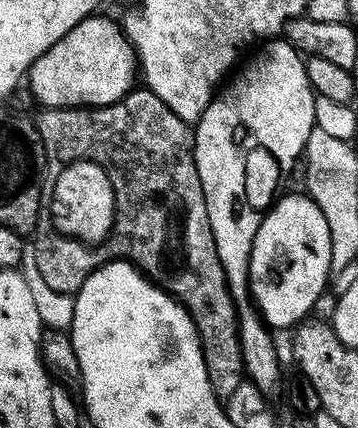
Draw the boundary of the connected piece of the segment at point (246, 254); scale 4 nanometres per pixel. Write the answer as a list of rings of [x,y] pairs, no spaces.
[[[278,37],[273,41],[263,42],[260,50],[262,52],[238,76],[235,74],[215,94],[202,116],[199,117],[193,132],[196,173],[200,173],[200,185],[204,189],[204,201],[208,205],[208,221],[212,225],[216,253],[220,257],[220,265],[226,274],[226,284],[230,286],[230,296],[233,297],[238,308],[238,336],[246,366],[245,378],[255,383],[264,394],[270,397],[277,387],[279,390],[284,374],[282,375],[281,369],[278,368],[278,351],[270,340],[271,328],[266,326],[262,316],[251,303],[250,254],[254,238],[262,224],[262,216],[270,210],[283,190],[281,189],[282,175],[288,174],[293,169],[294,162],[297,159],[299,162],[303,158],[310,131],[315,126],[316,96],[314,88],[308,81],[306,59],[293,43]]]

